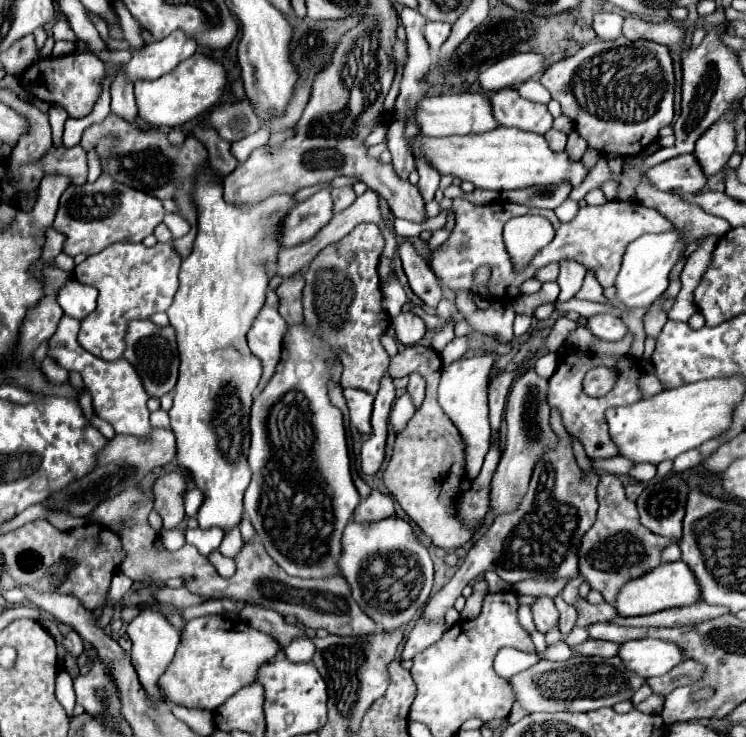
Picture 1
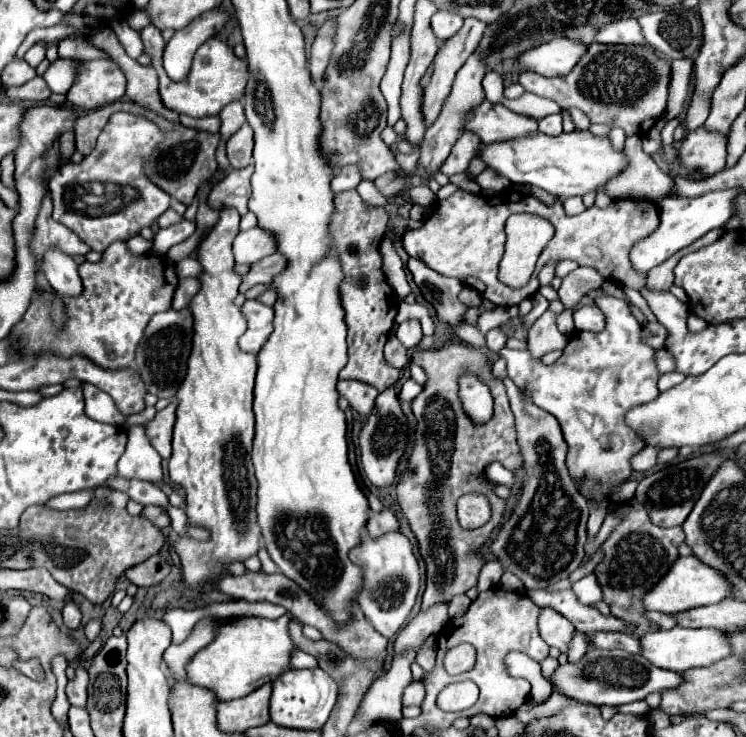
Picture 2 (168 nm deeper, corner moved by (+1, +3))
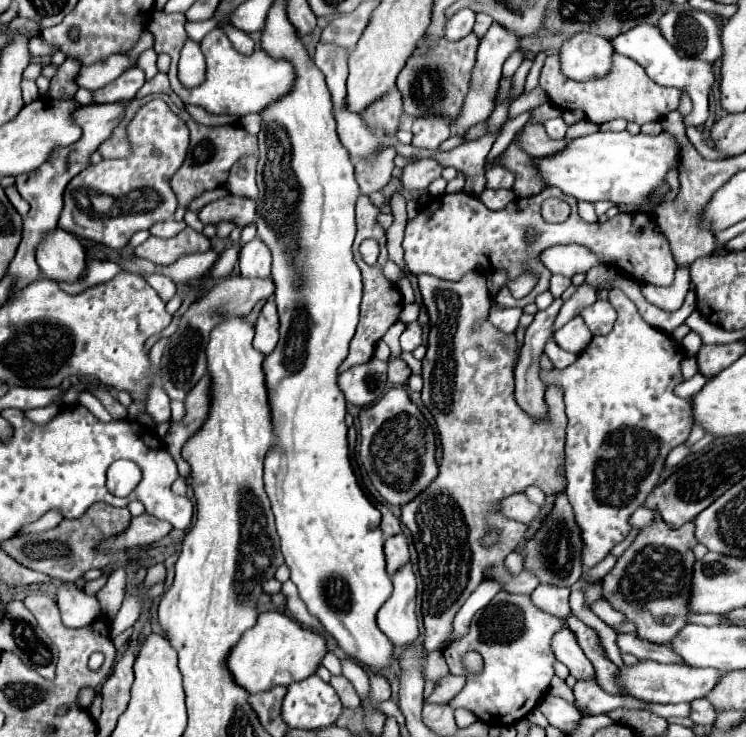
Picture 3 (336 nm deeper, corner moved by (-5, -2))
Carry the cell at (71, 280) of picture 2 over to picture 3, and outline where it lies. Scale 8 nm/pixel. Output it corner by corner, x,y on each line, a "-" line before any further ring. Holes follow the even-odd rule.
63,229
47,233
35,255
43,275
57,283
75,283
85,273
85,247

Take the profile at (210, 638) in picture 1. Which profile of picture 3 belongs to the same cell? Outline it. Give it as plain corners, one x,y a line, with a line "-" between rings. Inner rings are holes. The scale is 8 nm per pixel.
267,611
259,613
255,627
245,631
245,635
241,635
241,639
237,641
237,647
229,651
225,667
229,667
233,681
253,695
275,685
287,687
295,681
303,681
305,677
313,675
315,669
321,665
325,651
327,651
325,637
321,637
315,631
303,629
297,621
293,621
285,613

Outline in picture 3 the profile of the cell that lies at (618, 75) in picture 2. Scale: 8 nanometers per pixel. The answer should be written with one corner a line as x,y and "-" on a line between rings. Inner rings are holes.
614,53
612,60
613,65
608,75
594,82
577,82
569,81
559,73
557,55
551,55
545,59
545,65
541,69
539,87
559,109
581,109
585,111
587,119
597,125
613,119
625,119
643,125
651,121
661,121
669,111
677,109
681,93
679,89
661,87
653,83
653,79
649,79
643,67
628,57

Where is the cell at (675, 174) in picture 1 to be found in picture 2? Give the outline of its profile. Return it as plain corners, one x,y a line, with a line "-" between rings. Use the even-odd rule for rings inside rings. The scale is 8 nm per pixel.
699,126
689,132
681,144
679,156
675,160
675,172
683,174
683,166
699,166
707,170
707,174
717,174
725,168
727,158
727,136
715,130
707,130

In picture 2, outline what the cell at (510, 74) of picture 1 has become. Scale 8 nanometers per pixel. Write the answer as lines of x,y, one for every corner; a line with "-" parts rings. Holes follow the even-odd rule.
555,38
537,48
531,48
529,52
523,52
519,62
523,68
535,70
541,76
565,76
587,54
587,50
589,46
579,40

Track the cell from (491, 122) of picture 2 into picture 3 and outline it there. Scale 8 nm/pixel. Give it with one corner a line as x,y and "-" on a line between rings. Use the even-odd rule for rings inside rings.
529,123
529,125
525,125
515,135
515,141
531,157
547,157
547,155
553,155
553,153
561,151
565,147
565,143
567,143
567,139
561,139
561,141
549,139
549,135
545,135
545,127
541,123

